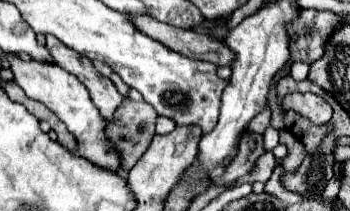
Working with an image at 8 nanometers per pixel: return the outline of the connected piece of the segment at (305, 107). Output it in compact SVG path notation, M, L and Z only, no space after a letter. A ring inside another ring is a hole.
M289 63L278 72L276 80L274 80L274 86L270 88L270 102L272 102L272 126L278 128L278 130L283 130L285 128L283 124L284 112L286 110L294 110L298 112L300 116L316 122L316 124L326 124L330 118L332 118L332 108L330 104L316 96L316 94L288 94L286 98L281 101L277 99L276 92L276 82L285 73L286 69L289 67Z

